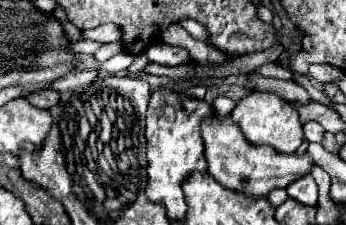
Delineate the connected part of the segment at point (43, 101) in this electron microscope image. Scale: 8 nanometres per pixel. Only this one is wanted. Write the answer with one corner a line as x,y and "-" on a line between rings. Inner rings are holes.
46,89
46,91
32,91
26,95
26,99
34,105
34,107
40,107
40,109
50,109
58,103
58,93
52,91
52,89

